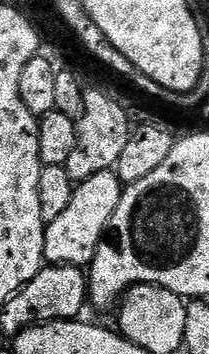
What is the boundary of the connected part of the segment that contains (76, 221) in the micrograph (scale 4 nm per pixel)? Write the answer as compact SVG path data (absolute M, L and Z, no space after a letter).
M116 171L100 172L91 178L80 181L74 187L71 203L67 210L55 218L55 222L45 226L45 259L50 265L65 265L84 269L95 258L95 250L99 250L99 242L111 222L111 214L115 214L115 206L119 206L119 198L123 191L123 185Z

